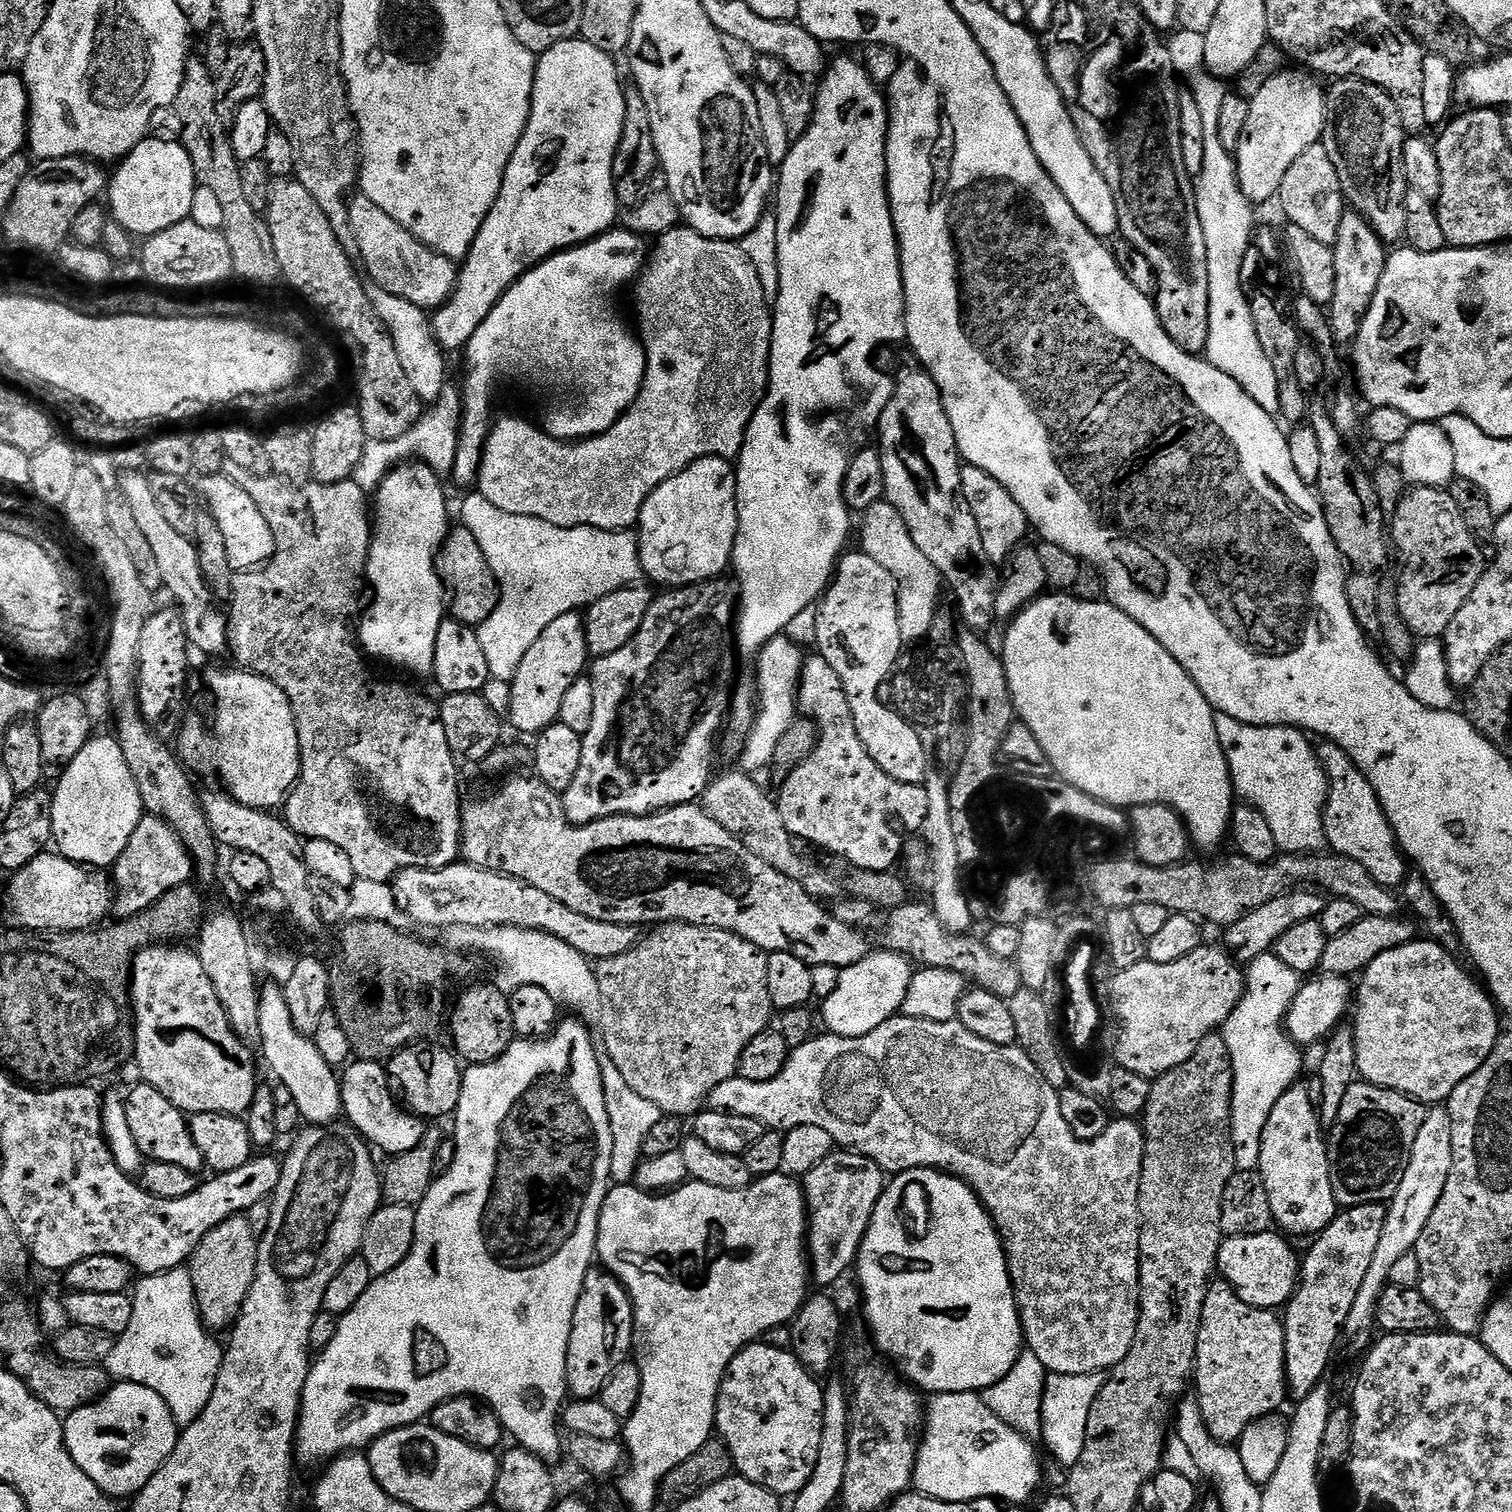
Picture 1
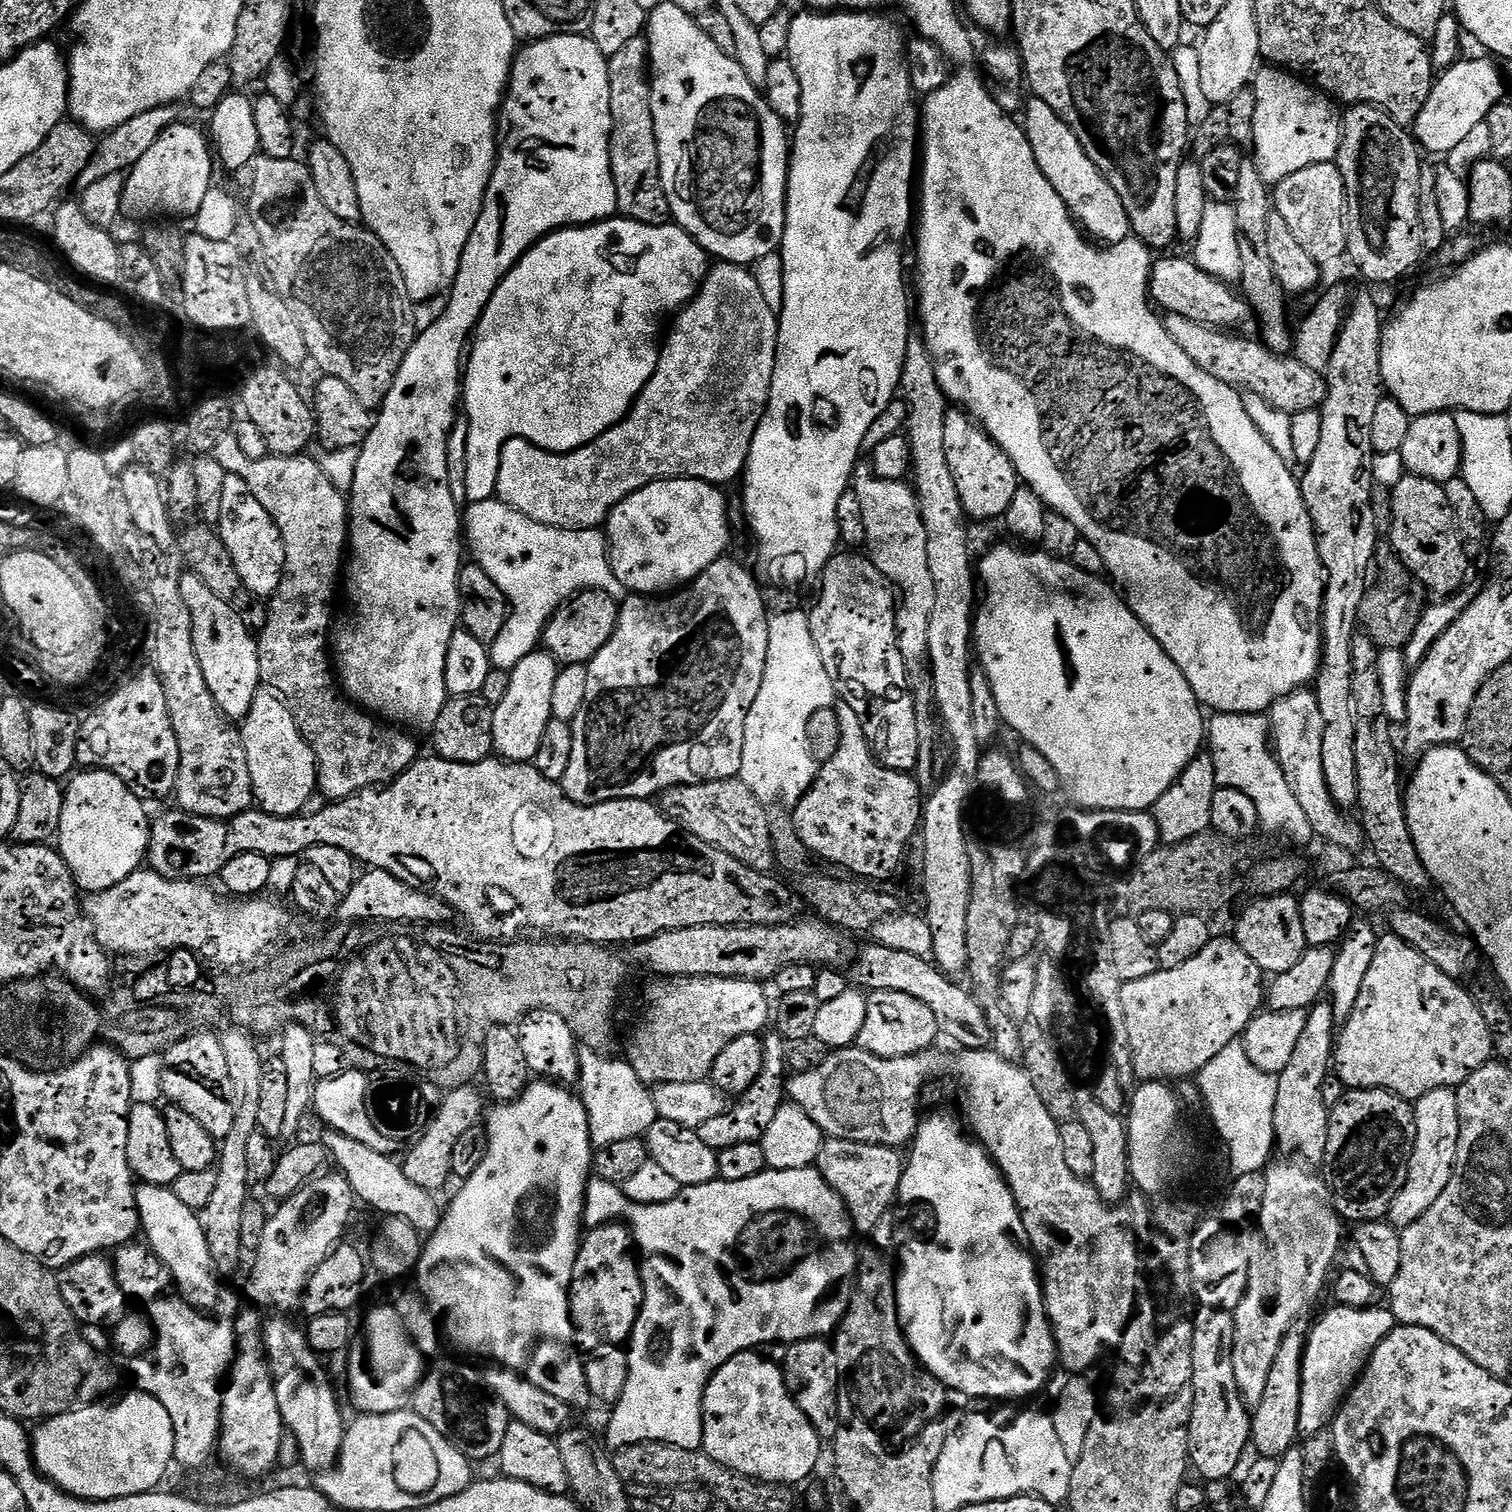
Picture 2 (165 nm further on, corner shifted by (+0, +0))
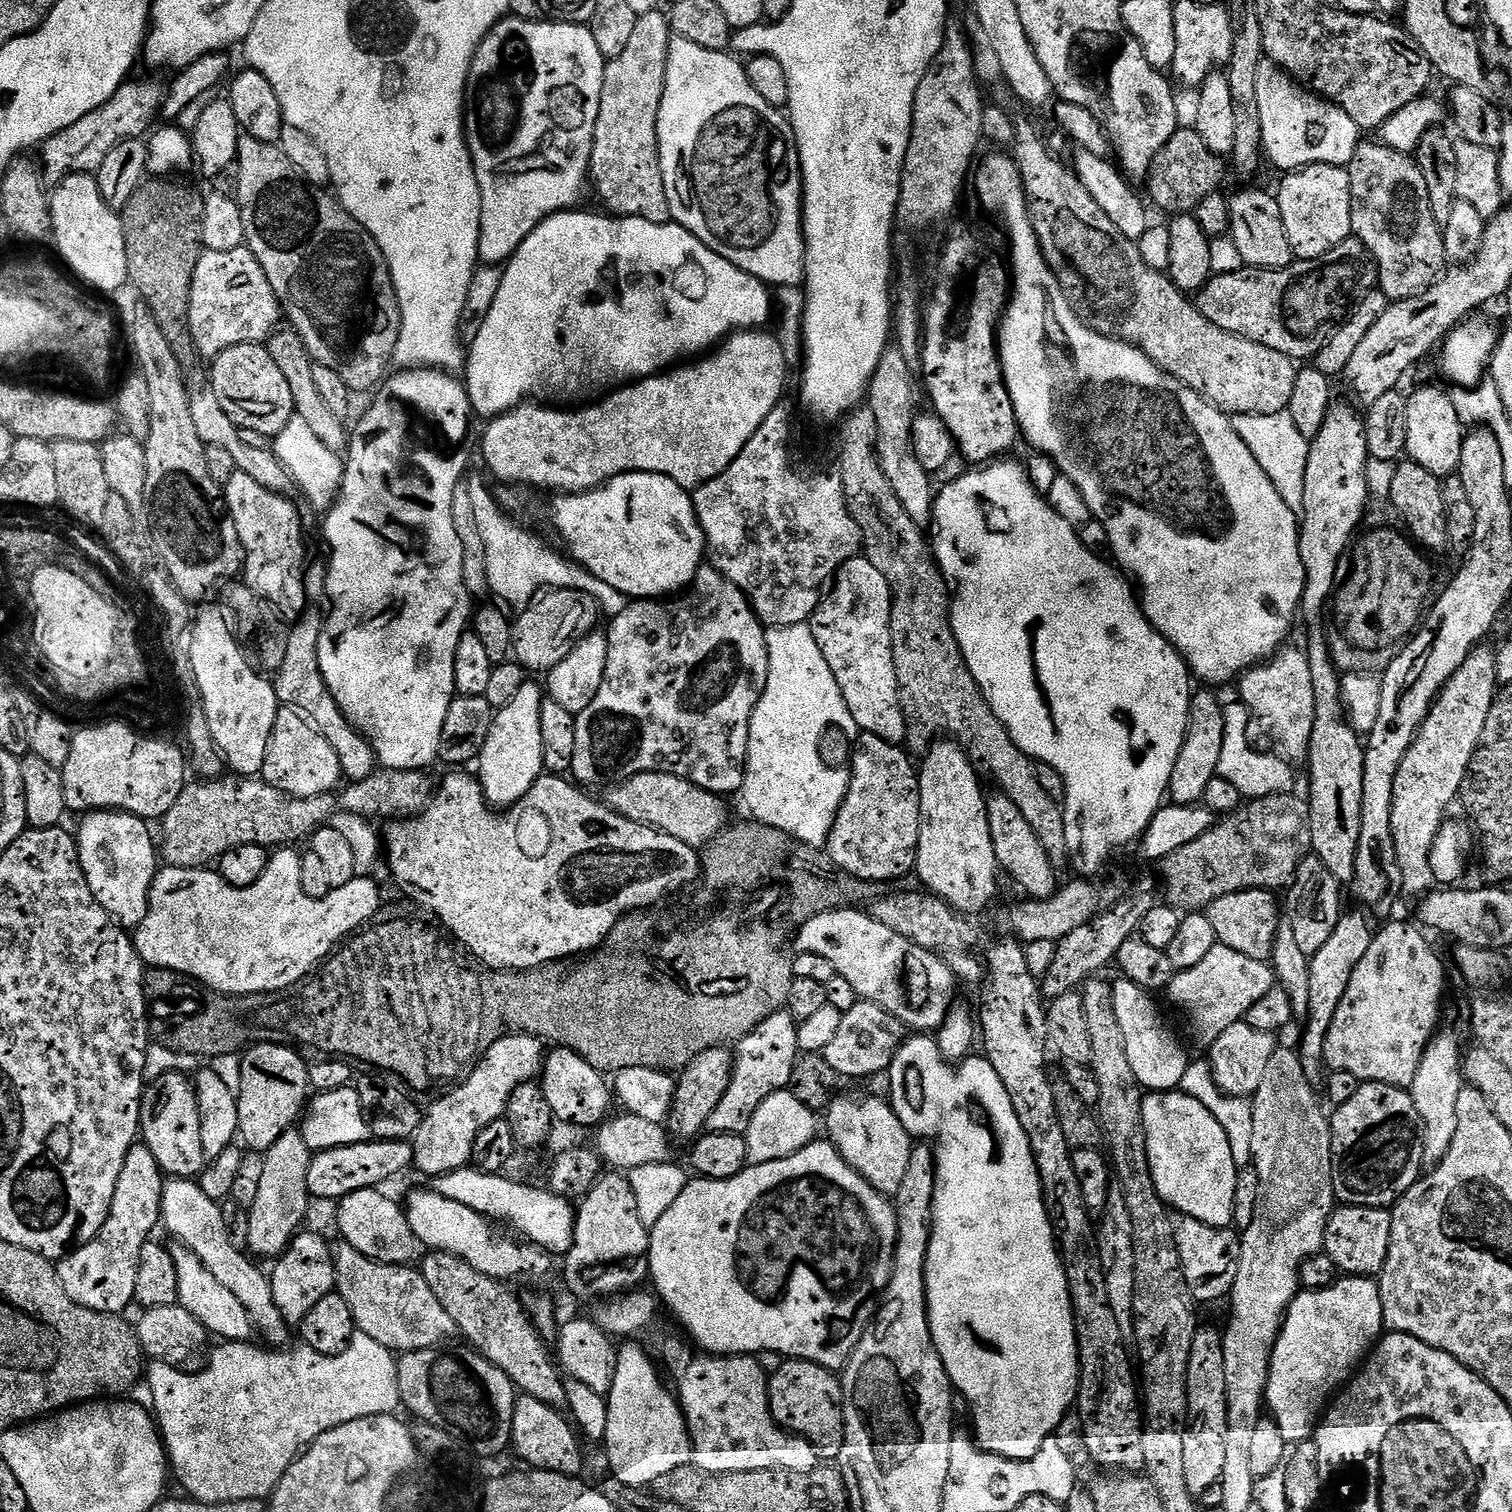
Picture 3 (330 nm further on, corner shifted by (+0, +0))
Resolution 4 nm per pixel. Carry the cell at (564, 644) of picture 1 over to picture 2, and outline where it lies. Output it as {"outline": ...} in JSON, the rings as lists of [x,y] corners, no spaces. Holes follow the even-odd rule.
{"outline":[[[537,650],[526,654],[518,666],[510,672],[510,686],[506,689],[506,698],[492,709],[494,714],[494,752],[497,757],[514,764],[527,764],[535,761],[538,746],[542,743],[542,734],[552,721],[552,703],[554,702],[554,684],[558,682],[561,665],[547,650]]]}

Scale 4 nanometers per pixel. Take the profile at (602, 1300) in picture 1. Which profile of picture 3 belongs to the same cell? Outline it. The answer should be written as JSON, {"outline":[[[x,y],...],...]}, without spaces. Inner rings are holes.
{"outline":[[[616,1170],[601,1175],[576,1208],[574,1242],[562,1260],[569,1290],[580,1300],[604,1302],[639,1289],[643,1285],[640,1283],[649,1279],[649,1239],[650,1230],[638,1214],[638,1202],[627,1175]]]}

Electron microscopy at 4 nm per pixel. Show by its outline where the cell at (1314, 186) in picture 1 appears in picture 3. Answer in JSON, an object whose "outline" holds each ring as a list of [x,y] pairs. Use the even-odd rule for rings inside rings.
{"outline":[[[1311,164],[1308,168],[1297,168],[1287,173],[1283,179],[1278,199],[1282,222],[1286,226],[1286,238],[1290,238],[1292,254],[1296,260],[1313,260],[1324,256],[1334,250],[1334,246],[1352,236],[1352,195],[1347,167]]]}

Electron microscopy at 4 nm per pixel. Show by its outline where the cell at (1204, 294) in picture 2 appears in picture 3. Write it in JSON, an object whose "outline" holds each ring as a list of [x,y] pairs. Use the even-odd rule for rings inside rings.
{"outline":[[[1349,238],[1343,240],[1338,246],[1334,246],[1334,250],[1330,250],[1324,256],[1319,256],[1313,260],[1296,260],[1286,265],[1285,268],[1250,268],[1245,266],[1233,272],[1215,273],[1212,279],[1206,282],[1206,286],[1195,293],[1194,303],[1196,309],[1202,314],[1202,318],[1210,318],[1210,322],[1214,322],[1214,326],[1222,326],[1222,330],[1226,330],[1230,334],[1238,334],[1242,338],[1250,338],[1250,342],[1258,342],[1262,346],[1270,346],[1270,350],[1278,350],[1278,354],[1286,354],[1294,361],[1308,362],[1318,354],[1318,350],[1322,350],[1322,346],[1326,346],[1329,338],[1336,333],[1336,327],[1348,317],[1356,303],[1359,302],[1367,292],[1373,291],[1373,289],[1377,287],[1377,284],[1376,263],[1374,263],[1372,256],[1366,250],[1366,246],[1362,246],[1360,240]]]}

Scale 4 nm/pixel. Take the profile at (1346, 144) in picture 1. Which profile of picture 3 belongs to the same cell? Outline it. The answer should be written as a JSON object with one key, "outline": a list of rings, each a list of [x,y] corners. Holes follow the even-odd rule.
{"outline":[[[1376,138],[1365,139],[1358,145],[1354,150],[1354,158],[1346,167],[1352,195],[1352,236],[1366,246],[1376,263],[1379,291],[1384,292],[1389,301],[1405,300],[1407,296],[1416,295],[1433,283],[1446,268],[1444,233],[1430,210],[1430,198],[1426,194],[1426,178],[1422,178],[1422,170],[1409,153],[1394,150]]]}

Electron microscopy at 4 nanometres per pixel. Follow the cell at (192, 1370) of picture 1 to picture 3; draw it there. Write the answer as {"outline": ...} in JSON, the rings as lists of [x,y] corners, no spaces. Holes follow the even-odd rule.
{"outline":[[[356,1332],[352,1336],[352,1341],[348,1343],[348,1348],[342,1354],[338,1354],[337,1356],[327,1356],[326,1354],[318,1354],[318,1350],[314,1350],[313,1348],[309,1348],[307,1346],[299,1346],[300,1348],[296,1348],[293,1352],[284,1352],[288,1350],[267,1350],[265,1347],[259,1346],[260,1348],[255,1348],[255,1343],[252,1342],[224,1342],[219,1346],[221,1348],[213,1347],[211,1349],[210,1355],[204,1365],[203,1368],[198,1372],[186,1372],[182,1368],[175,1368],[174,1366],[170,1366],[169,1364],[157,1364],[155,1362],[149,1363],[146,1368],[146,1384],[148,1380],[148,1392],[152,1395],[152,1404],[150,1403],[151,1411],[154,1413],[154,1419],[159,1427],[161,1437],[164,1441],[164,1451],[168,1458],[168,1463],[170,1465],[171,1475],[176,1476],[176,1480],[181,1484],[182,1487],[185,1488],[187,1495],[191,1497],[191,1499],[195,1500],[198,1504],[229,1504],[230,1502],[242,1502],[243,1500],[259,1500],[263,1501],[265,1498],[271,1497],[273,1490],[278,1486],[278,1482],[281,1478],[286,1474],[286,1470],[290,1467],[293,1462],[296,1461],[296,1457],[300,1455],[301,1452],[304,1451],[308,1445],[315,1442],[319,1436],[322,1434],[326,1434],[330,1430],[334,1430],[338,1426],[342,1426],[346,1422],[354,1422],[358,1418],[366,1418],[367,1416],[390,1416],[393,1415],[401,1407],[400,1402],[400,1387],[398,1386],[398,1370],[396,1369],[396,1365],[398,1363],[397,1357],[394,1353],[389,1350],[386,1346],[378,1346],[378,1342],[374,1342],[374,1338],[369,1338],[368,1335],[362,1334],[361,1332]]]}

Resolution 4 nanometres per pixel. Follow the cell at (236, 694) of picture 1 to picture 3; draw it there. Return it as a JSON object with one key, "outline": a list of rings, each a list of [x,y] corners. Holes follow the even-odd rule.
{"outline":[[[280,706],[269,745],[266,746],[262,779],[287,796],[314,798],[318,794],[333,791],[337,787],[335,784],[342,780],[342,773],[334,746],[330,746],[330,742],[326,742],[326,738],[322,738],[322,734],[318,734],[313,724],[299,712]]]}

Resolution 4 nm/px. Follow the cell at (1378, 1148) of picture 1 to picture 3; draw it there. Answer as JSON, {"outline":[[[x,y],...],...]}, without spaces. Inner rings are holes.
{"outline":[[[1361,1083],[1352,1099],[1331,1113],[1330,1123],[1332,1185],[1341,1205],[1391,1209],[1421,1179],[1426,1168],[1424,1127],[1411,1091],[1389,1084]]]}

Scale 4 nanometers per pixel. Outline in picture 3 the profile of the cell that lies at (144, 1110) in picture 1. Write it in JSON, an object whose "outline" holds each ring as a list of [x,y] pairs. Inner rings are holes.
{"outline":[[[143,1142],[133,1144],[132,1148],[126,1154],[126,1162],[122,1166],[122,1174],[118,1174],[118,1186],[114,1186],[114,1202],[110,1202],[110,1214],[106,1218],[106,1222],[102,1226],[102,1230],[89,1242],[89,1244],[82,1244],[78,1248],[73,1248],[63,1260],[56,1264],[56,1273],[62,1282],[62,1290],[66,1290],[66,1294],[70,1294],[70,1298],[78,1306],[86,1306],[95,1312],[115,1312],[117,1314],[127,1313],[128,1307],[133,1307],[136,1299],[136,1283],[138,1282],[138,1258],[142,1254],[142,1246],[146,1246],[153,1239],[152,1231],[155,1230],[156,1224],[161,1223],[161,1212],[163,1188],[166,1183],[166,1177],[161,1171],[158,1162],[155,1161],[154,1154],[148,1149],[147,1145]]]}

